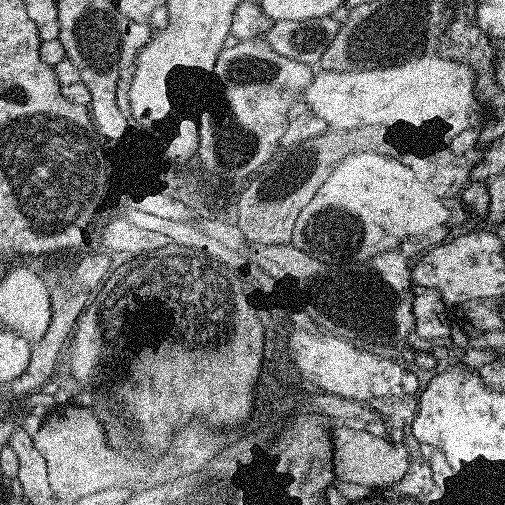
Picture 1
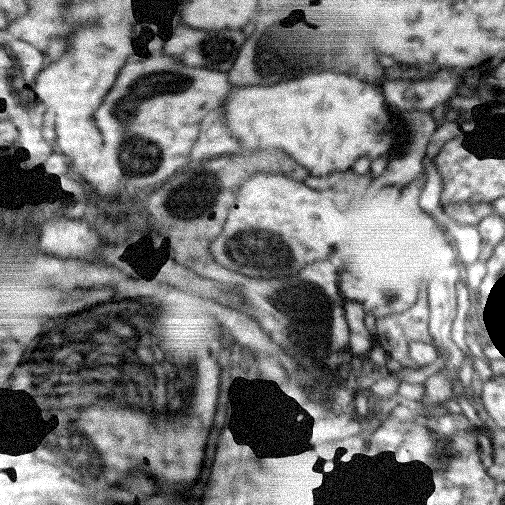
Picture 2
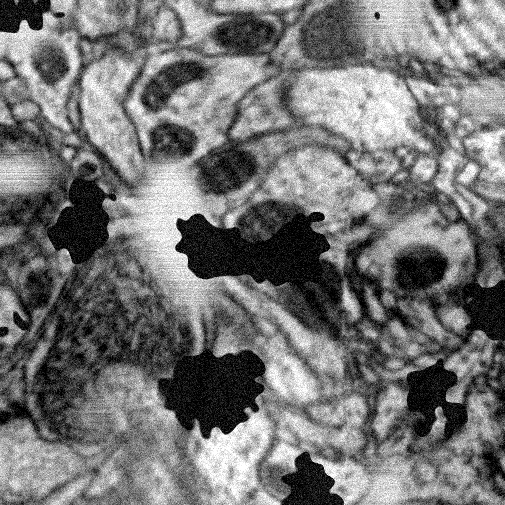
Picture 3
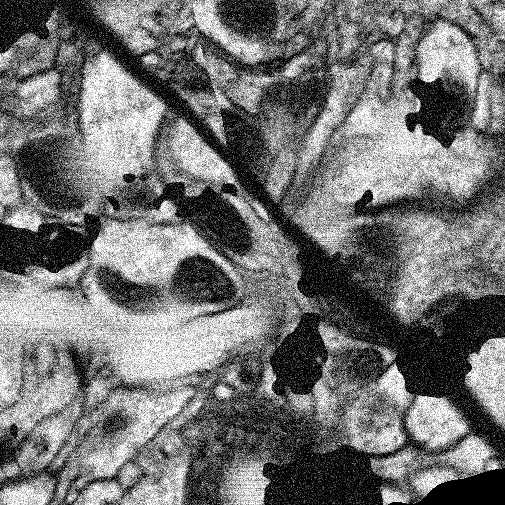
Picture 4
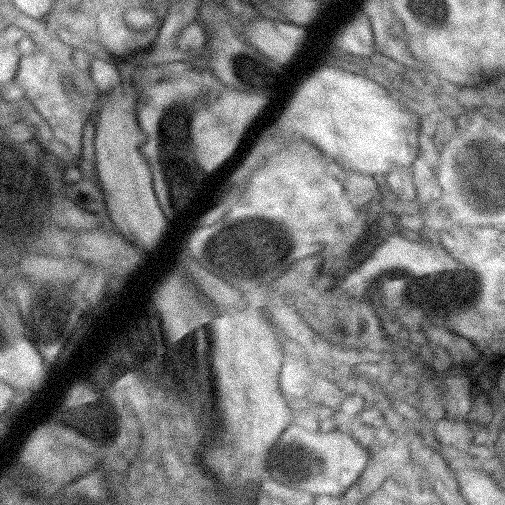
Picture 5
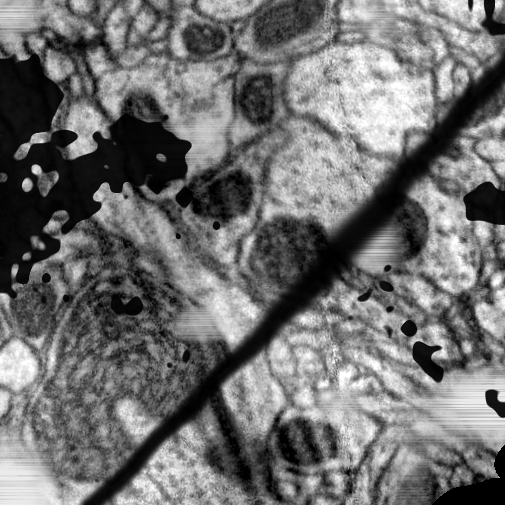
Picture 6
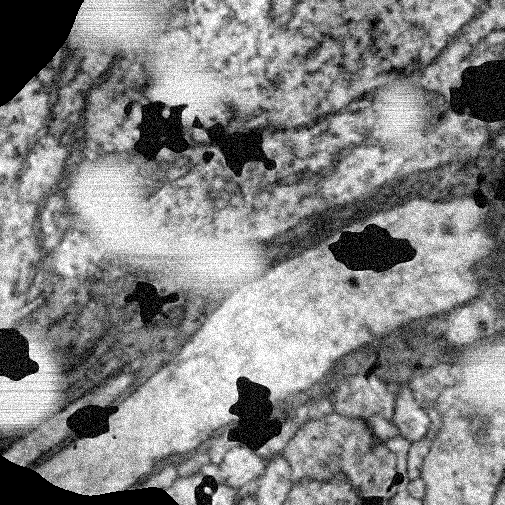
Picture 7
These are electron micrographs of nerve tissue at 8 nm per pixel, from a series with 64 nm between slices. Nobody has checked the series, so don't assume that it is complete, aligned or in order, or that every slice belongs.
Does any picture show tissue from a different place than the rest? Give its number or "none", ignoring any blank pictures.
7

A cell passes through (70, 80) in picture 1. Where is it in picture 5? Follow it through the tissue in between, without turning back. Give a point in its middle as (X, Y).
(8, 112)

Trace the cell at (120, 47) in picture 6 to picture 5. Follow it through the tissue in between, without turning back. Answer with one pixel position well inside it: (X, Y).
(188, 10)

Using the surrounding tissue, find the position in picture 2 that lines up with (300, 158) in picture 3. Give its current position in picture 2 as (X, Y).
(259, 182)

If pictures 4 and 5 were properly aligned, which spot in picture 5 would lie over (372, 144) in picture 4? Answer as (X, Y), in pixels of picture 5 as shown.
(271, 376)

